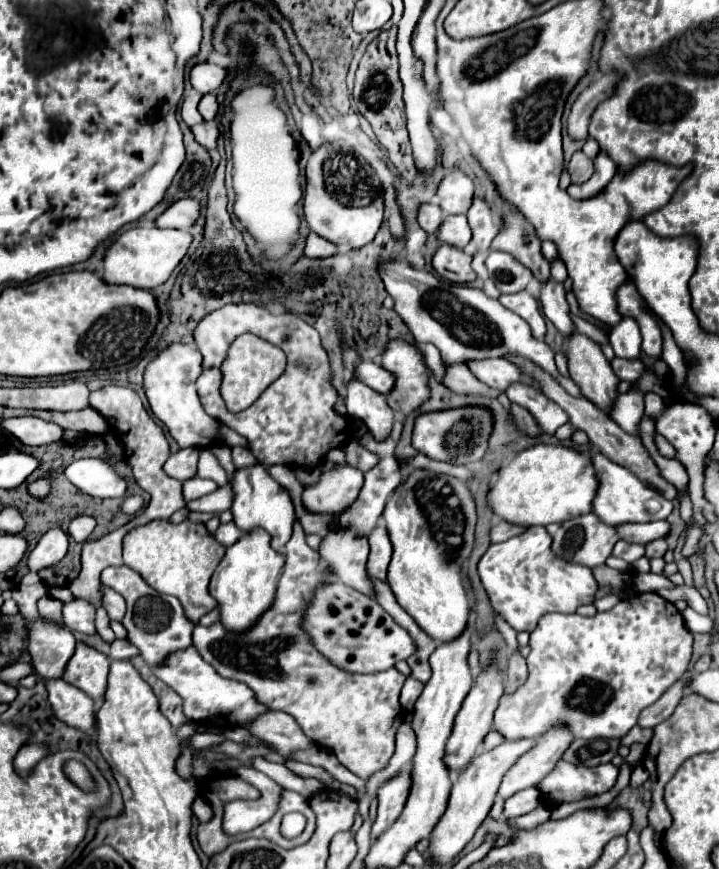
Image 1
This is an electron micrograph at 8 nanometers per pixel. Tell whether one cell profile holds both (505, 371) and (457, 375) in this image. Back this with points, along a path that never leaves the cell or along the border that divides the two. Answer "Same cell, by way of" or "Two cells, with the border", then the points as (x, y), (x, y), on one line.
Two cells, with the border (465, 363), (467, 369), (470, 369), (470, 372), (480, 382), (486, 383), (490, 388), (501, 391)

